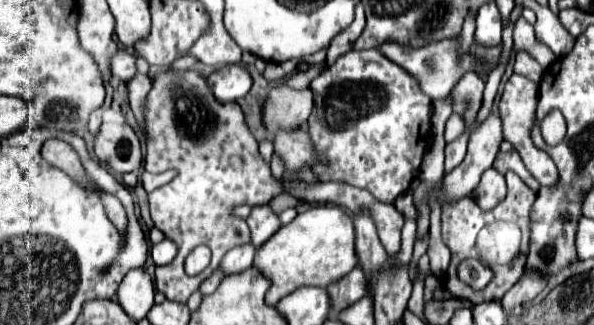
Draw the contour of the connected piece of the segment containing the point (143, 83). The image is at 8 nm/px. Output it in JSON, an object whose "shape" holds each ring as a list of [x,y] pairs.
{"shape":[[[138,73],[138,77],[134,77],[134,79],[128,83],[128,89],[130,89],[130,107],[132,107],[132,111],[134,111],[136,121],[142,125],[142,123],[144,123],[146,95],[148,95],[148,91],[152,89],[152,79]]]}

